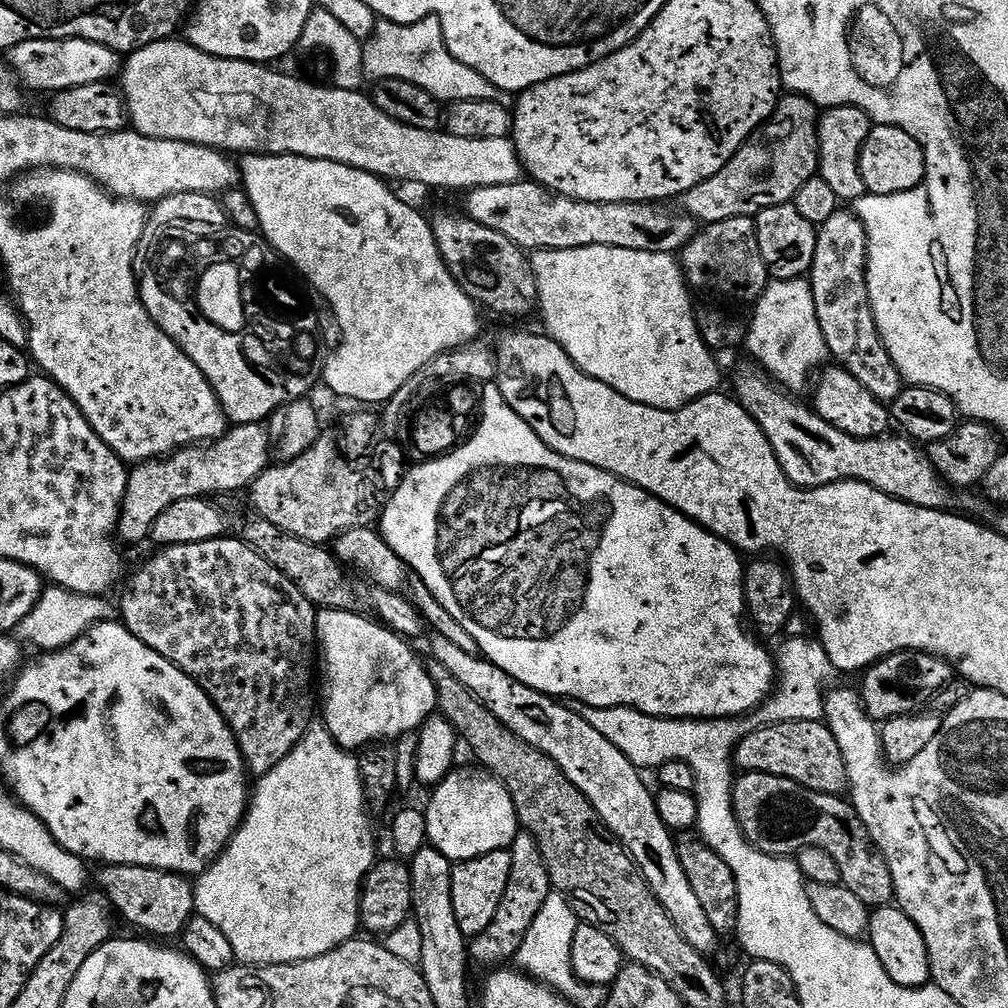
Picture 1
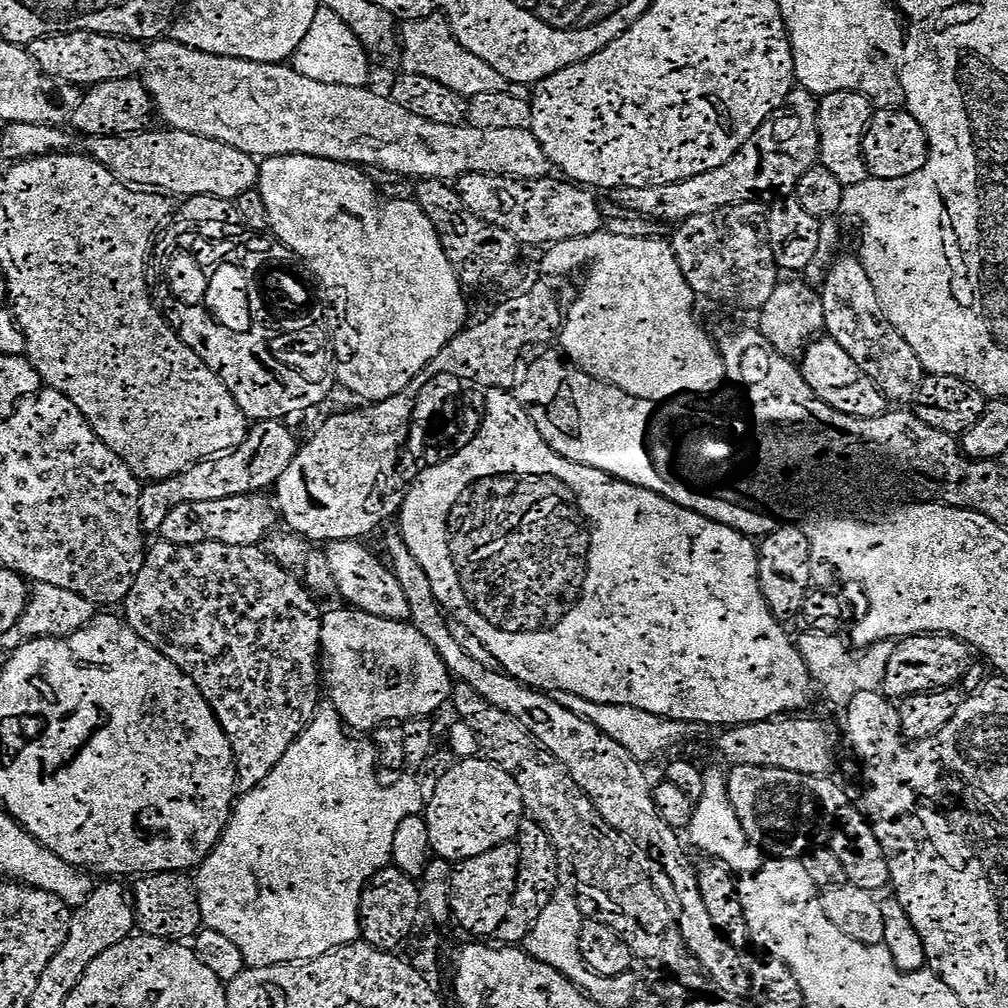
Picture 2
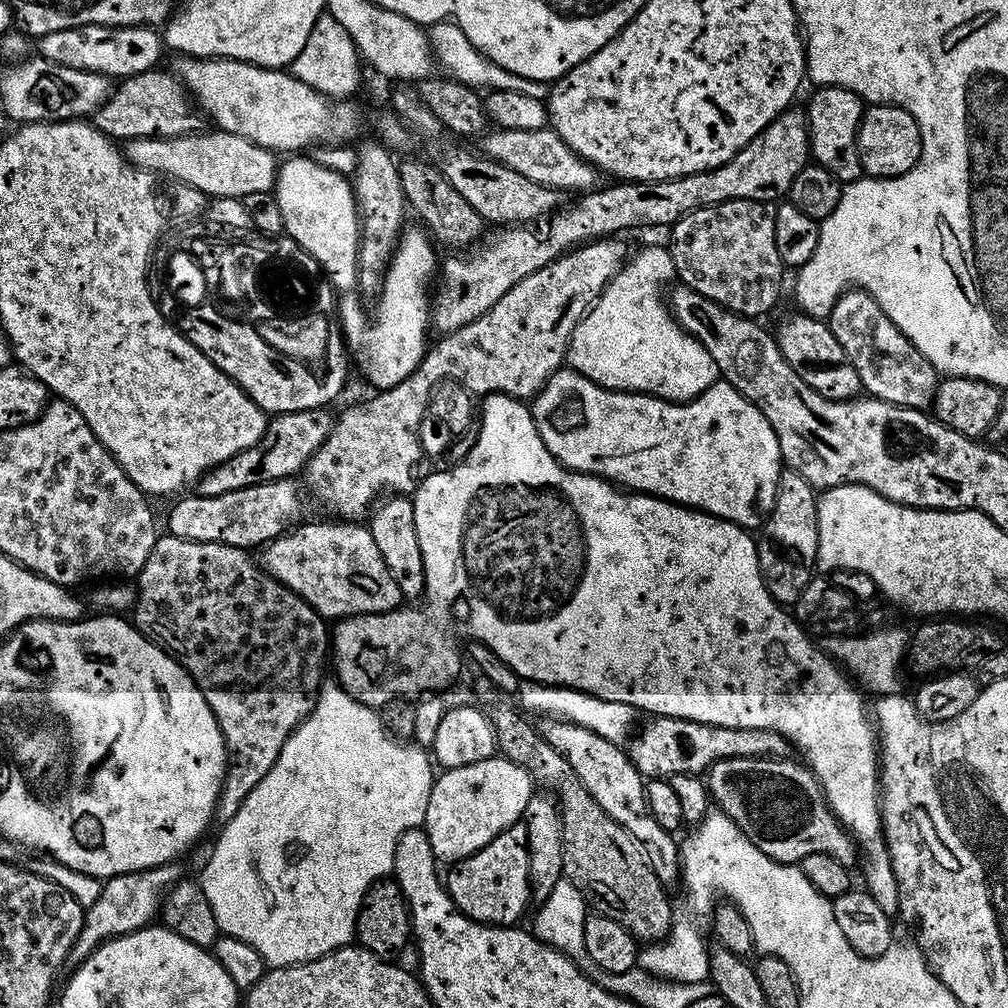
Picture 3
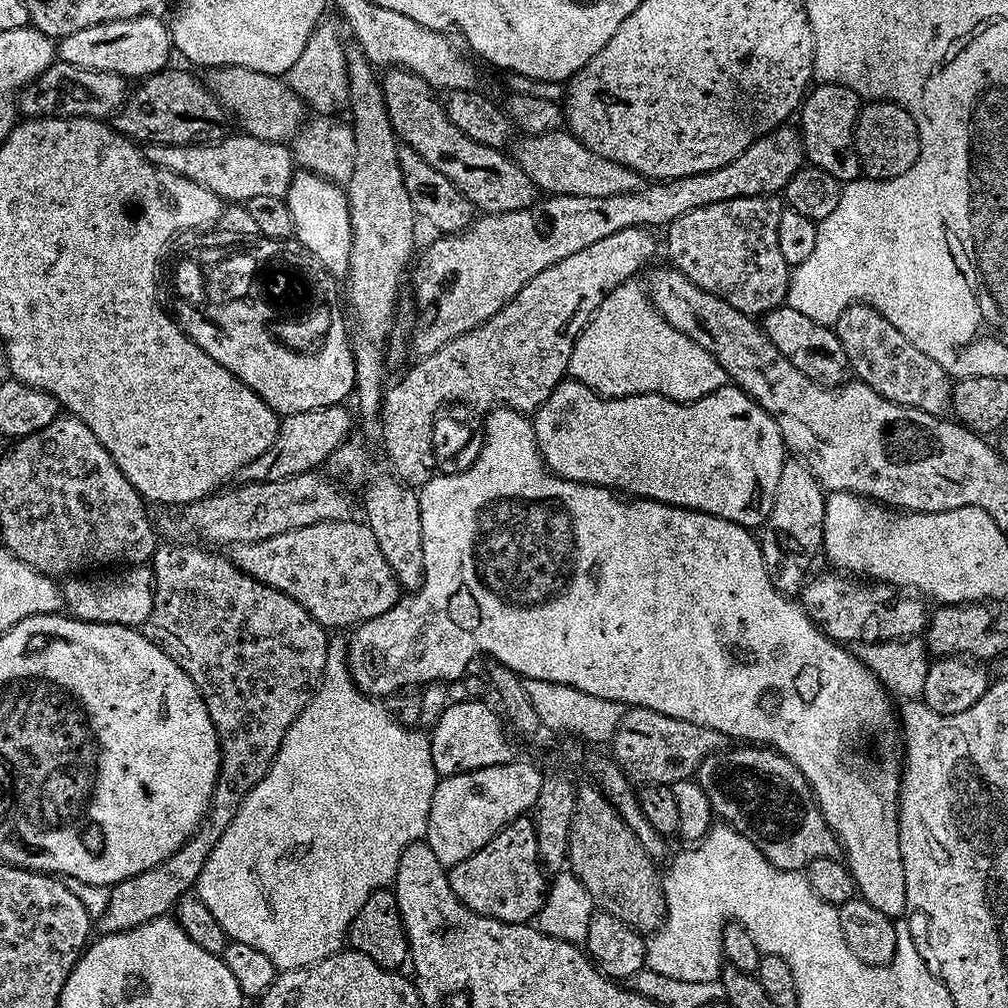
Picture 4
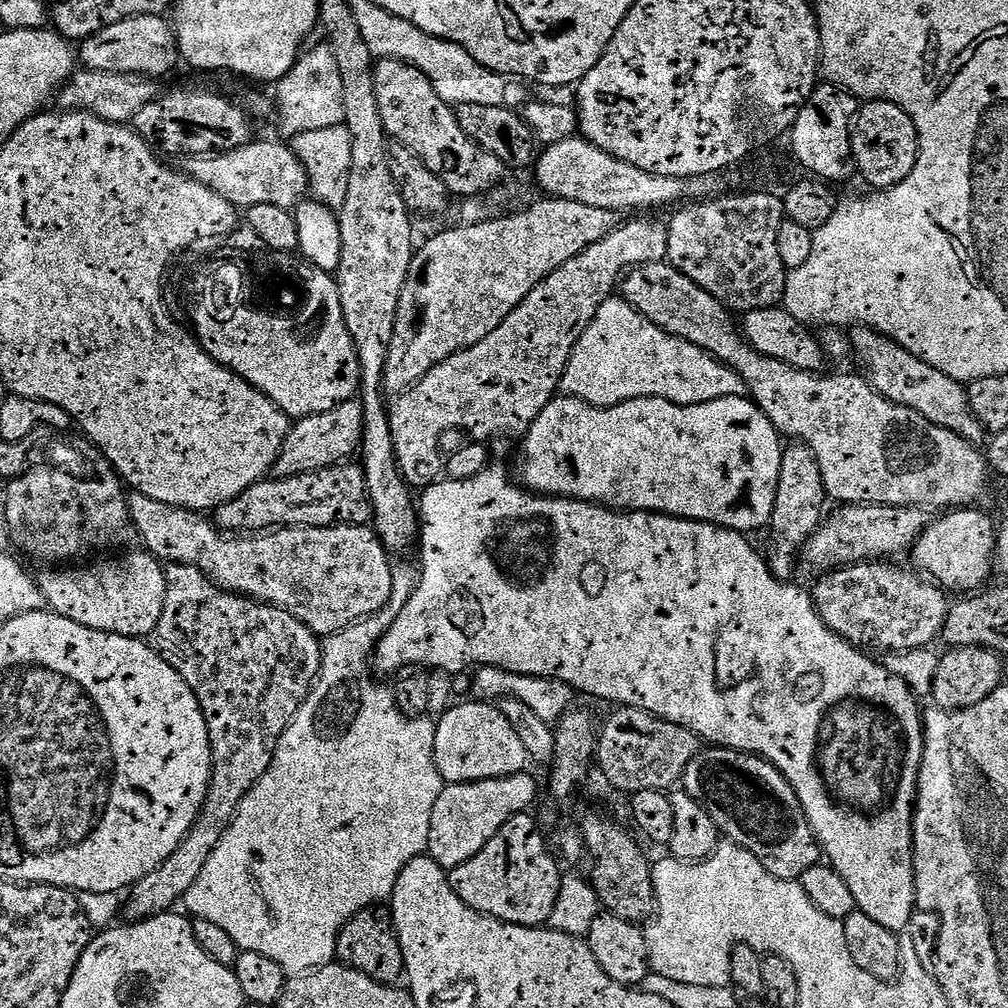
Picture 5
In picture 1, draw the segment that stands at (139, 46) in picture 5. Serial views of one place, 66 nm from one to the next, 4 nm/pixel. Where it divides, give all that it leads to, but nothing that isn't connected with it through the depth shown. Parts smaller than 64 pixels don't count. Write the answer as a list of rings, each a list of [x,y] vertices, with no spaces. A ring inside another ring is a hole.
[[[69,36],[62,40],[27,40],[16,45],[15,71],[25,85],[38,88],[47,94],[65,92],[78,86],[103,84],[111,81],[112,75],[119,73],[122,60],[119,60],[117,49],[100,44],[96,40],[84,40],[81,36]]]

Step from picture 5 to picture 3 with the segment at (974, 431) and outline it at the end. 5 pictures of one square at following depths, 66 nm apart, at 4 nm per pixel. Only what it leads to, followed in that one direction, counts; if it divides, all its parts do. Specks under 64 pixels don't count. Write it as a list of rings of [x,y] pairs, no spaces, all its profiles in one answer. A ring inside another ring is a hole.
[[[849,290],[840,297],[830,317],[834,338],[842,342],[849,362],[858,370],[863,391],[873,400],[897,404],[899,408],[933,407],[938,387],[936,367],[890,322],[882,306],[868,292]]]

